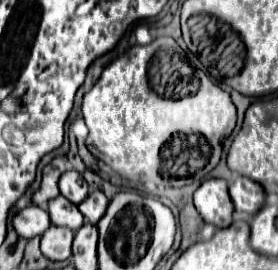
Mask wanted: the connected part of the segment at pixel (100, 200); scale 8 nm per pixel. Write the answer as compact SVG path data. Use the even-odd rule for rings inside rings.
M94 190L94 192L90 192L90 196L88 196L78 208L80 208L80 212L84 214L84 218L86 218L88 222L98 224L98 220L106 214L108 202L110 202L110 200L104 196L104 192Z

